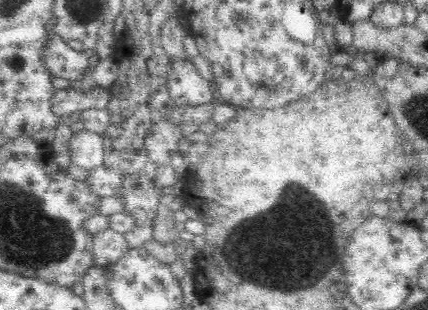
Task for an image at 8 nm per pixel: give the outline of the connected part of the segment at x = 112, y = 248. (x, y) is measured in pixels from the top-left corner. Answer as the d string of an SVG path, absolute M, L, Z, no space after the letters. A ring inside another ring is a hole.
M111 227L92 235L92 253L96 266L109 266L129 252L125 236Z

